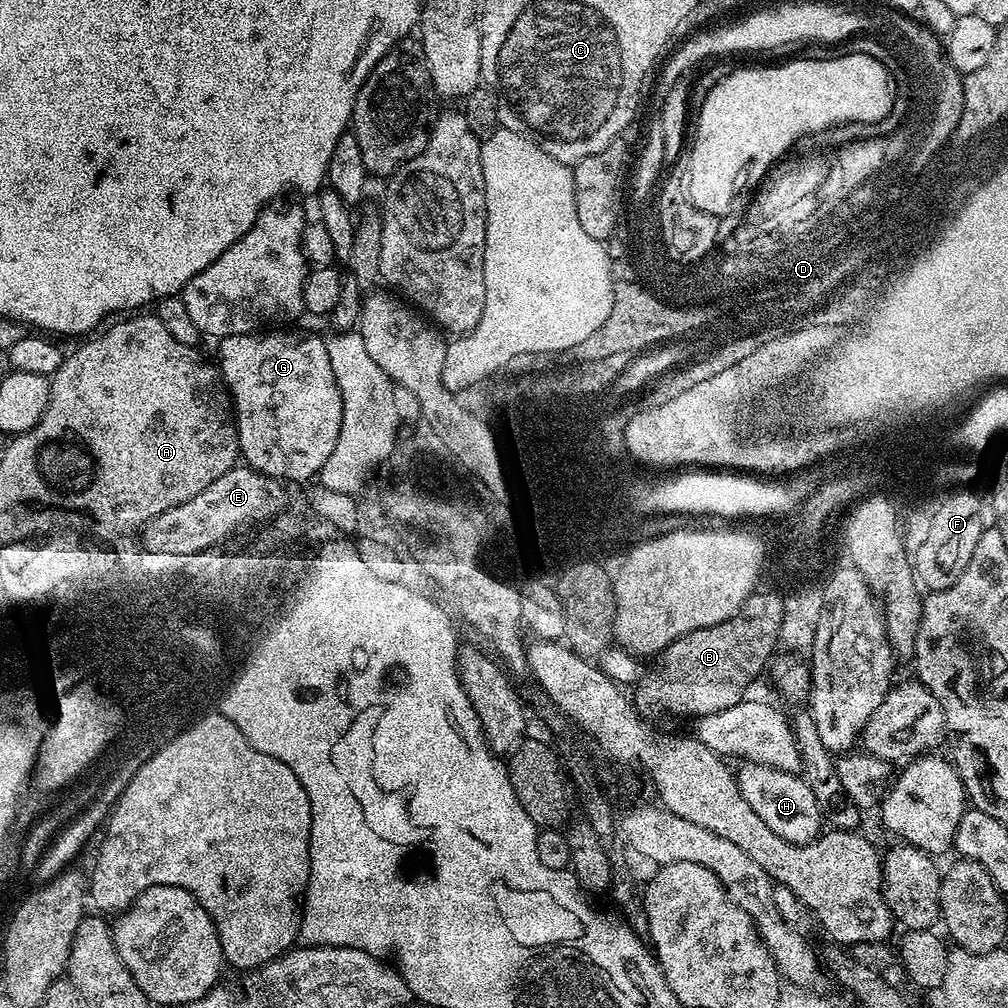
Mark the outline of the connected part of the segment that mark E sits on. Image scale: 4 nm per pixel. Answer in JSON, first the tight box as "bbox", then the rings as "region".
{"bbox":[147,466,286,554],"region":[[[249,466],[232,468],[222,478],[210,482],[202,494],[194,494],[190,502],[174,506],[147,525],[147,550],[169,554],[194,554],[207,548],[215,548],[225,543],[227,536],[235,534],[247,524],[268,522],[286,504],[285,485],[279,479],[264,476]]]}

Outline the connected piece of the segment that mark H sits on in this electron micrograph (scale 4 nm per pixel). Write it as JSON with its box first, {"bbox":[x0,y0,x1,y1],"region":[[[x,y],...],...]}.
{"bbox":[734,762,822,844],"region":[[[747,762],[740,766],[740,769],[735,769],[734,775],[742,790],[742,798],[750,802],[754,814],[758,814],[758,818],[762,818],[762,822],[766,822],[766,826],[770,826],[770,830],[778,834],[778,838],[786,838],[786,842],[795,844],[808,844],[821,835],[822,804],[803,775]]]}

